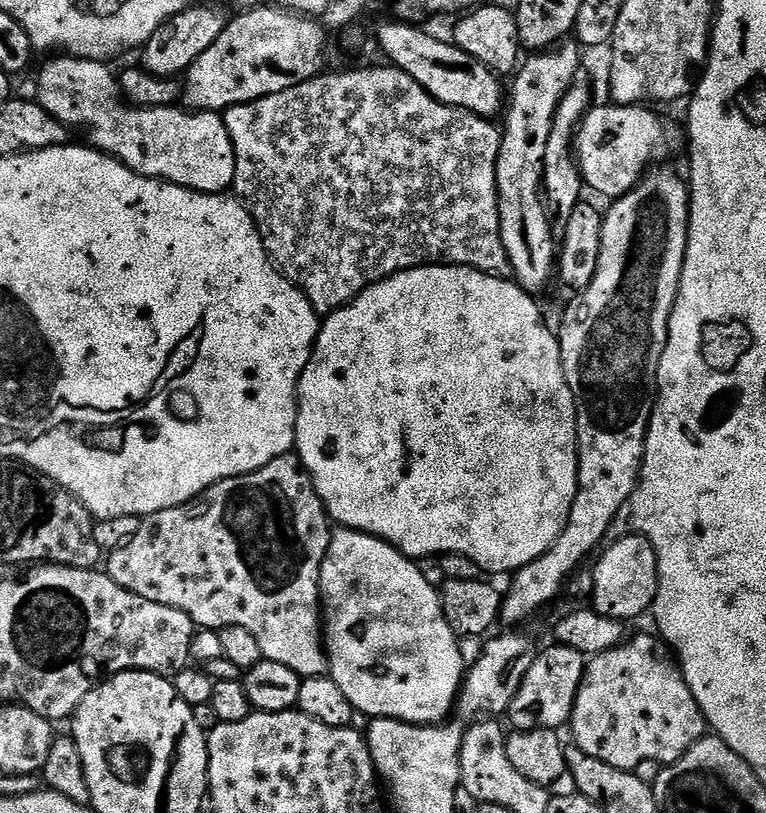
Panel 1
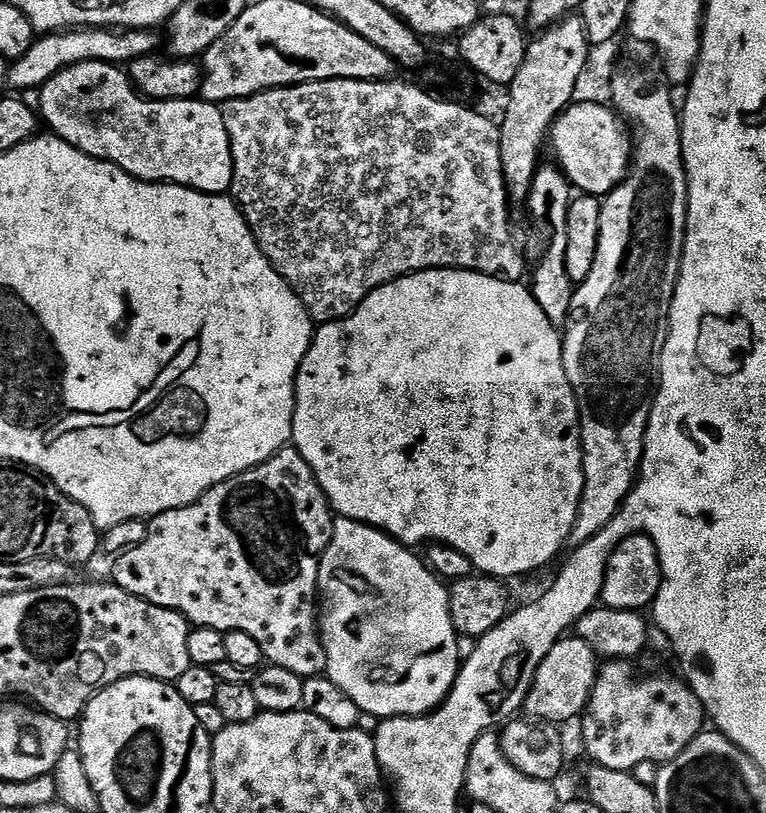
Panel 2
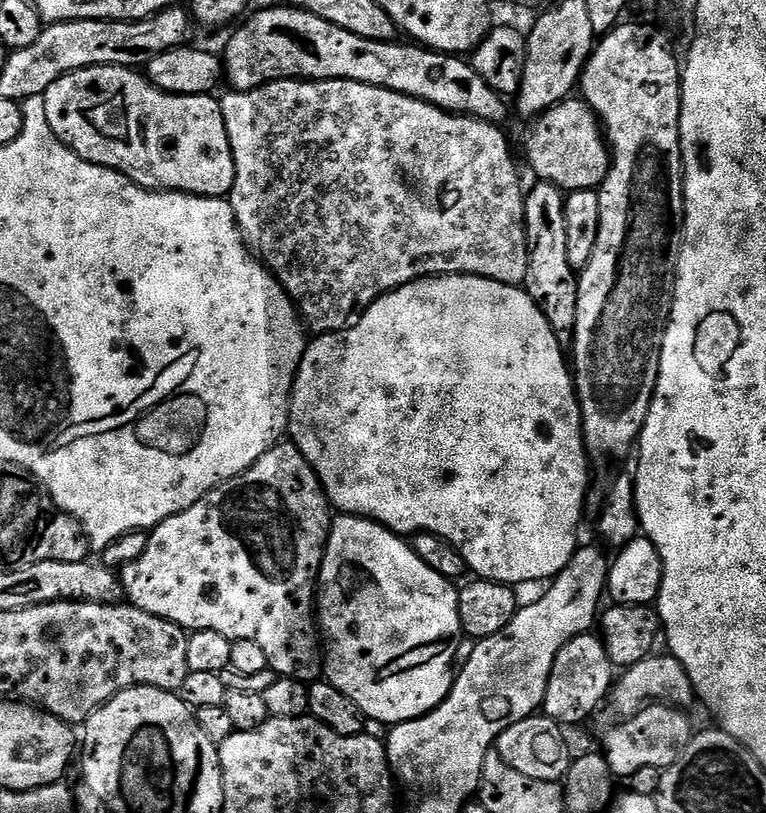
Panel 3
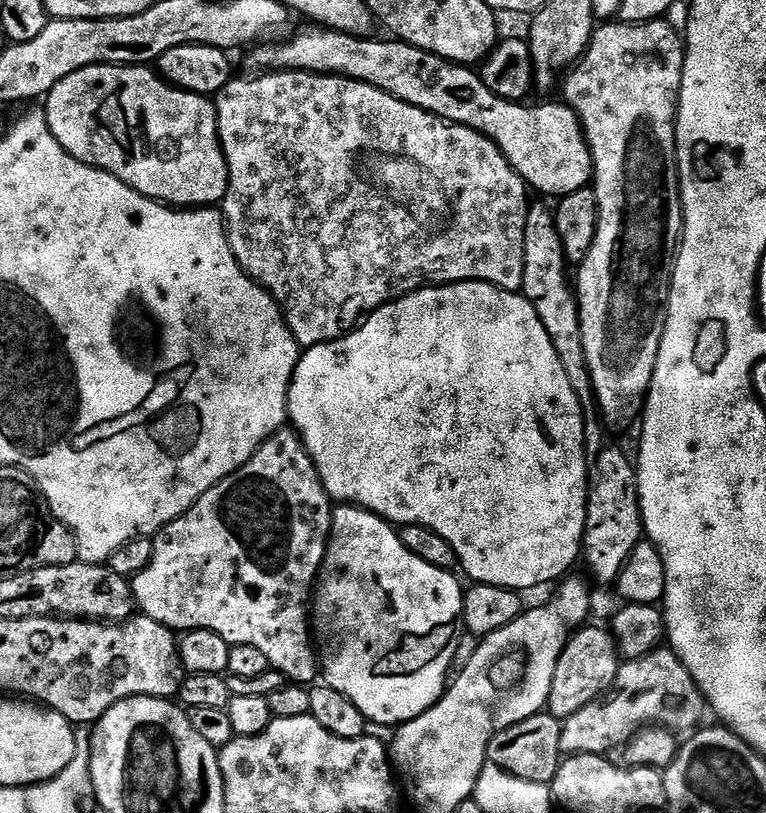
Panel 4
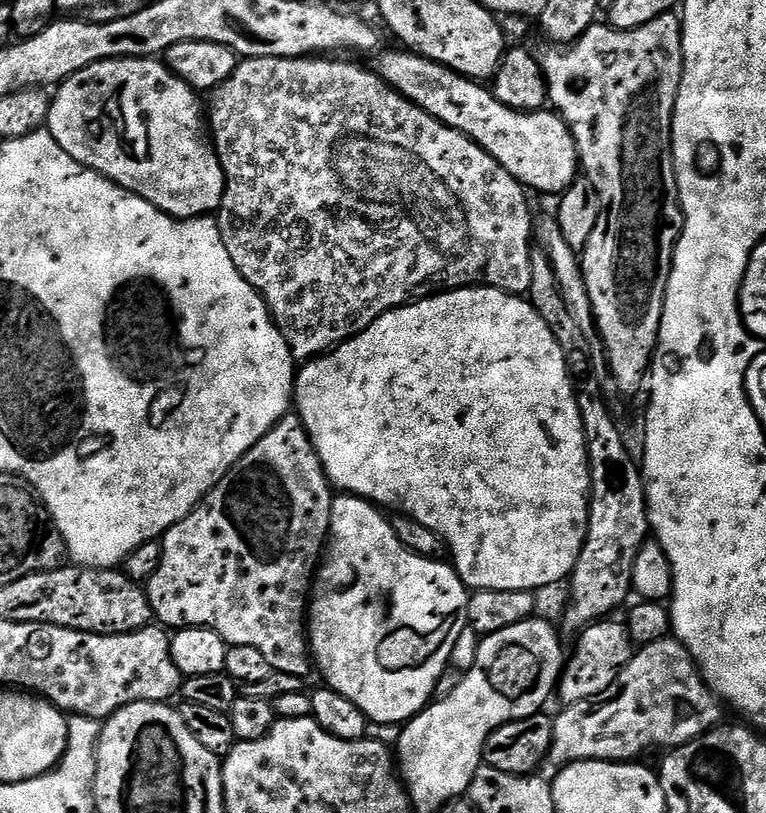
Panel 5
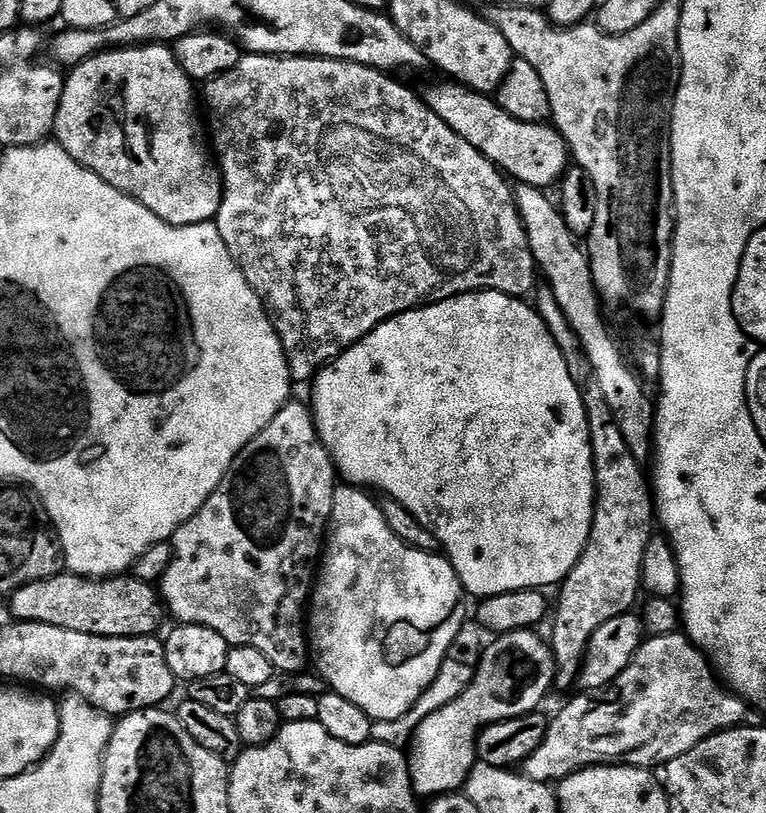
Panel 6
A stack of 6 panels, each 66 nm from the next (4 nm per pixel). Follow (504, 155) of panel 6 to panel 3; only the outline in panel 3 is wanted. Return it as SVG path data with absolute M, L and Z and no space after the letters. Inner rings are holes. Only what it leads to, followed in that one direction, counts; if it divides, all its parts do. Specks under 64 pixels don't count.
M284 6L254 12L239 25L241 28L229 38L228 45L222 51L222 76L226 84L228 80L227 87L231 91L249 92L275 80L349 80L394 90L403 96L413 96L416 100L424 100L436 108L443 108L445 112L474 116L477 120L492 122L497 119L495 116L504 112L505 101L500 93L490 90L490 86L486 86L486 82L478 78L471 63L459 55L434 52L412 42L396 44L397 42L371 41L370 38L358 37L325 18L316 17L306 9ZM569 98L556 104L548 112L531 121L532 129L524 140L524 152L528 155L528 164L532 172L541 181L556 185L565 193L590 192L599 189L610 167L610 149L602 131L602 125L595 112L580 98Z

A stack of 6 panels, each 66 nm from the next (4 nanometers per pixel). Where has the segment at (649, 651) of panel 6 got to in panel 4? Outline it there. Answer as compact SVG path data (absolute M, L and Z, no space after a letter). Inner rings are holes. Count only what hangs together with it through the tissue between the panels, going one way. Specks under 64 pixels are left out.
M661 646L646 654L646 658L624 660L611 688L594 702L582 706L578 714L563 721L562 750L565 754L608 754L611 748L623 749L629 740L636 739L649 726L684 734L701 723L699 720L704 712L706 701L694 678L690 678L690 670L686 670L671 647Z

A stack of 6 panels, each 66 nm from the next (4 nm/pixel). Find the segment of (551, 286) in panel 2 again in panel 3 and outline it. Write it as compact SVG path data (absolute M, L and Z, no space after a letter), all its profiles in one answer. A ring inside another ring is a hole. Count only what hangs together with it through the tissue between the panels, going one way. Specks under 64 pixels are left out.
M536 182L531 189L527 189L524 198L524 233L528 239L528 265L526 266L526 278L523 289L528 297L542 310L546 322L550 322L552 329L556 331L556 337L561 346L572 343L572 333L576 328L576 315L578 314L578 279L577 269L570 266L570 257L566 251L566 214L564 202L566 196L561 189L547 182Z

